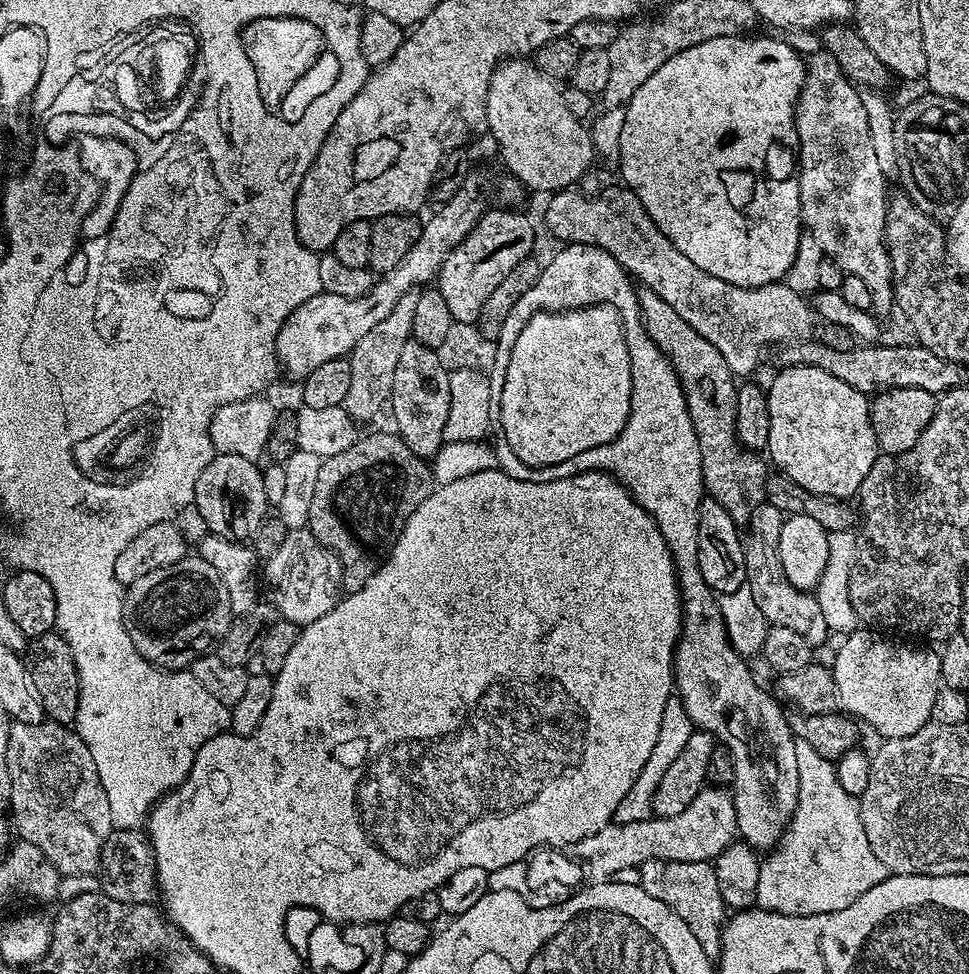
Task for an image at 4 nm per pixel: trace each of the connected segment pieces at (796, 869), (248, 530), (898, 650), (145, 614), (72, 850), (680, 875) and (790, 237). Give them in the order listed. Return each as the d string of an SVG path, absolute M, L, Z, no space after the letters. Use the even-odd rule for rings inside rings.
M797 739L798 802L780 841L761 859L755 907L791 916L846 910L866 890L889 875L866 842L857 797L843 789L837 765ZM768 856L768 857L767 857Z
M221 452L213 456L210 466L198 474L194 508L200 511L211 535L233 542L251 541L270 511L261 465L238 454Z
M872 630L847 633L841 639L844 641L841 642L840 649L836 652L836 661L831 662L830 669L836 683L839 707L847 715L865 725L868 723L874 731L881 732L881 737L902 738L922 730L931 721L935 696L942 684L939 658L932 652L931 647L911 648L908 644L895 644L892 640L883 640L880 636L883 635Z
M199 554L186 555L162 570L150 570L146 578L127 585L124 594L124 625L138 654L165 670L187 669L199 656L211 653L233 619L222 574Z
M55 722L13 723L8 729L11 823L20 831L19 839L38 846L64 878L95 873L102 846L114 830L110 802L102 782L98 782L98 766L94 766L89 741L72 730Z
M648 861L638 868L639 885L650 894L650 898L658 898L658 902L666 902L690 926L690 934L698 938L698 946L706 950L710 958L719 957L720 933L726 923L726 905L722 894L718 894L718 874L714 874L714 863L706 861Z
M756 35L710 38L710 42L698 42L698 46L673 52L670 59L664 60L662 66L658 66L658 70L654 70L654 74L650 74L650 78L646 78L646 82L642 82L642 86L638 86L638 90L634 90L628 99L618 161L620 176L624 179L621 181L635 194L638 202L642 202L654 226L658 226L658 230L662 230L662 234L666 234L666 238L670 238L670 242L678 246L678 250L686 254L686 258L690 258L698 270L743 288L783 281L794 262L794 254L798 254L798 242L802 235L798 156L793 149L796 148L796 99L804 88L806 64L800 61L799 54L786 41Z

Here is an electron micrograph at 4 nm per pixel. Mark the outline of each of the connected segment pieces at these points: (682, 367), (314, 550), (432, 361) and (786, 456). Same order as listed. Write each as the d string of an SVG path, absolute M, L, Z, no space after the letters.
M641 287L637 291L640 317L646 326L646 334L666 354L670 366L676 371L680 385L686 398L686 406L690 414L690 422L694 426L694 434L700 443L702 458L702 474L704 490L712 496L734 518L738 526L747 525L752 511L759 504L765 503L764 487L770 475L770 468L763 459L759 460L755 451L749 450L738 443L736 435L736 390L737 381L732 375L726 358L718 354L690 322L678 318L674 310L654 290Z
M307 528L289 530L282 546L267 557L265 564L268 565L262 568L262 584L268 587L266 600L283 619L301 626L313 624L341 599L340 560Z
M417 340L406 342L398 366L394 369L394 386L390 397L392 420L396 423L395 431L414 450L414 454L431 458L445 443L443 427L450 411L449 369L440 361L441 353L434 348L422 346Z
M799 364L797 368L781 367L779 371L780 373L773 378L772 385L767 385L766 388L768 393L768 443L766 445L766 453L768 452L769 456L767 456L767 459L773 465L776 463L780 467L777 469L783 475L789 476L798 486L802 486L802 490L810 490L810 494L831 496L834 500L848 500L855 497L862 486L862 478L866 478L866 474L870 474L870 466L874 466L878 455L876 435L872 429L870 414L868 413L870 407L869 397L858 390L854 390L854 386L846 386L846 382L841 382L840 379L834 378L834 374L826 374L826 370L818 370L805 364Z

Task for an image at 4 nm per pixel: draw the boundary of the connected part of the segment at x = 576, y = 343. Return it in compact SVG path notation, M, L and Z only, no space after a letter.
M592 304L589 308L571 308L568 312L539 312L534 314L526 322L526 326L522 326L522 330L516 335L516 340L512 344L512 349L506 353L506 360L508 365L504 368L504 385L498 388L498 420L500 416L500 428L502 431L502 439L508 443L510 450L518 456L520 461L524 464L529 464L531 468L549 468L551 464L557 464L558 462L566 462L566 458L574 458L574 454L582 454L586 450L594 450L594 446L602 446L603 444L609 444L618 433L624 429L625 422L629 418L630 402L632 401L632 375L630 374L630 358L629 350L626 349L624 328L621 326L620 312L614 306L609 304Z

